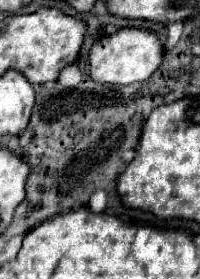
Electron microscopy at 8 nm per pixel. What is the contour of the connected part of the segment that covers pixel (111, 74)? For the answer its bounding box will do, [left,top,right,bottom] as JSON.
[88,28,164,84]

